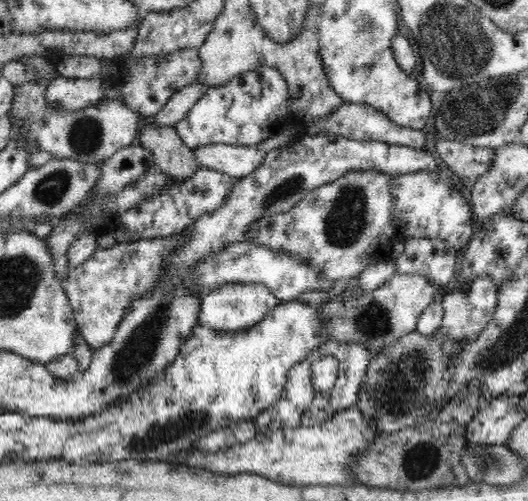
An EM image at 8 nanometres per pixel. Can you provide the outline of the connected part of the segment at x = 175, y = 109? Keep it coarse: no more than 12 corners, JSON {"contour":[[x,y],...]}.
{"contour":[[195,80],[154,115],[153,125],[175,126],[209,88]]}

